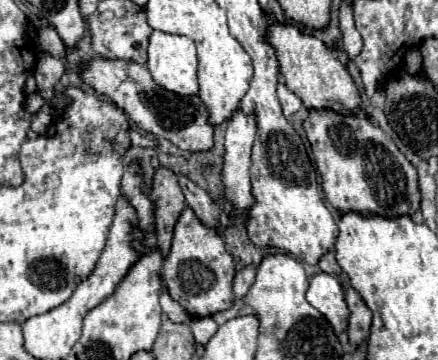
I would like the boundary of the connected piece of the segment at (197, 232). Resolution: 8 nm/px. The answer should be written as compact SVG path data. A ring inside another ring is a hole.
M186 209L174 229L172 249L164 259L162 279L168 287L170 297L180 303L192 319L212 317L218 311L226 311L232 307L232 279L234 279L234 261L232 255L224 247L224 239L214 231L206 229L192 209Z

